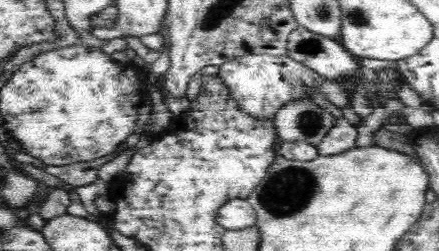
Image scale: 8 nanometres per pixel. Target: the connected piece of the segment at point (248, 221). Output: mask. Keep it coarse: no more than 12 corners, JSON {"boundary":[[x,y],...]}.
{"boundary":[[230,199],[215,221],[226,230],[256,225],[248,199]]}

